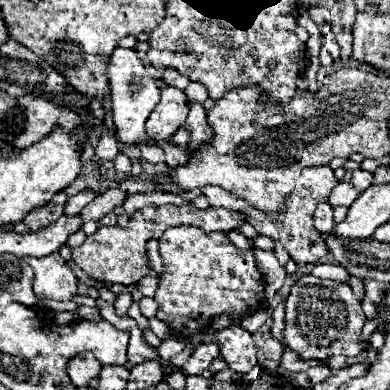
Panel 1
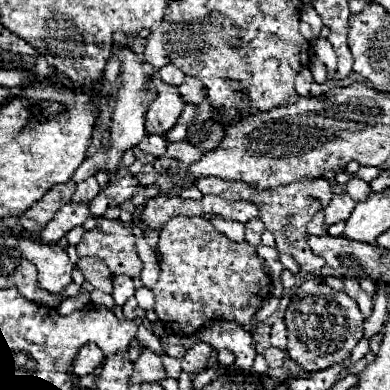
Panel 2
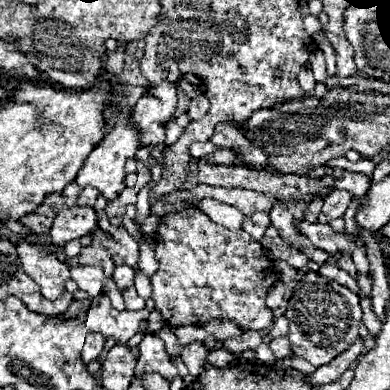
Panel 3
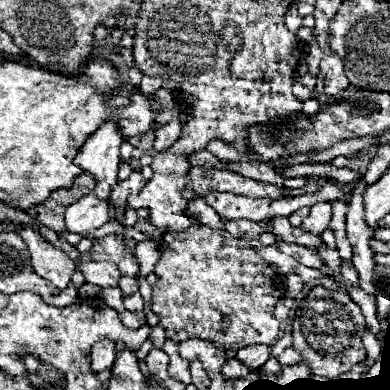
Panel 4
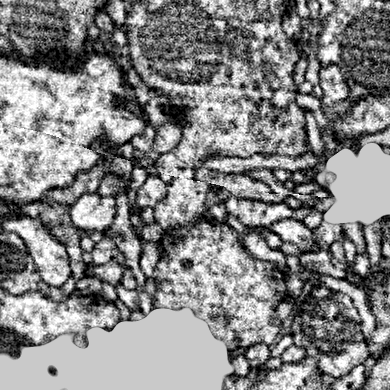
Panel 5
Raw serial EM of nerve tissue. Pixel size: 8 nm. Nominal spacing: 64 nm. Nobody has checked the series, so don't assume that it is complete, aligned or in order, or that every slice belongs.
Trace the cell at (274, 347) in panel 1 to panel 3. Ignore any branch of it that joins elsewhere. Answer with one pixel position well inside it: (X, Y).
(281, 348)

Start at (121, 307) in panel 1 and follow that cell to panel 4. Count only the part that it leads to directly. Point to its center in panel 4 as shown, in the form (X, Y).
(128, 286)

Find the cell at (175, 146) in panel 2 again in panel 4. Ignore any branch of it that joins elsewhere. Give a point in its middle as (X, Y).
(198, 159)

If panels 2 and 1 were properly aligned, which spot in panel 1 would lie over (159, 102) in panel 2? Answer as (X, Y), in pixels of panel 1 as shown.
(158, 110)

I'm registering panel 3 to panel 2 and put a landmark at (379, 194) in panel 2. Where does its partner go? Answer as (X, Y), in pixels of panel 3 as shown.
(381, 185)

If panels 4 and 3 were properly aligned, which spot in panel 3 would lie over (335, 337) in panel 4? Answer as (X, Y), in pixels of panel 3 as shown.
(329, 325)

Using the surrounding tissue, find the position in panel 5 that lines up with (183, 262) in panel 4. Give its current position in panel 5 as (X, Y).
(184, 261)

